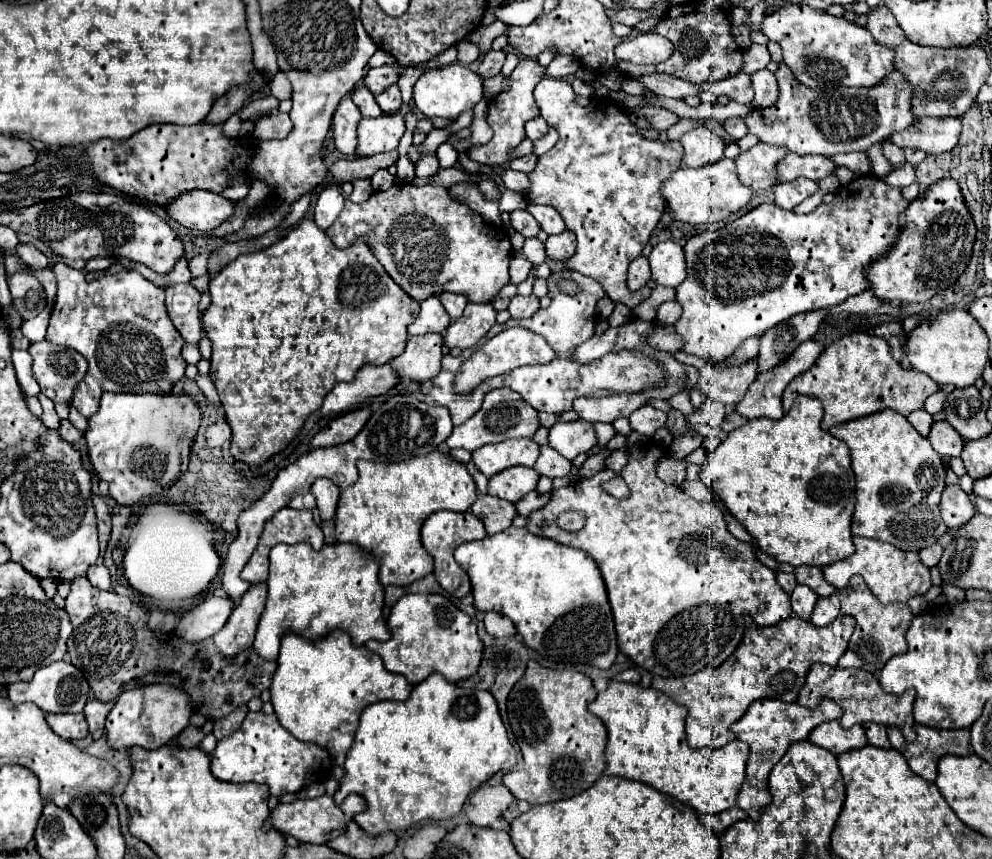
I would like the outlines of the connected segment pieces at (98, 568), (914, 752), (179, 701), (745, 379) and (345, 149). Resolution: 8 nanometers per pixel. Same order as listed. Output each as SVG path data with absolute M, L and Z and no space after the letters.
M95 563L89 567L87 571L87 579L91 581L93 587L99 587L99 589L111 589L111 581L109 581L109 571L103 563Z
M915 723L917 739L913 743L905 741L899 727L887 727L887 735L891 745L905 755L909 767L927 781L935 781L937 777L937 761L951 753L951 755L969 755L971 751L971 735L969 729L945 731L945 729L931 729L925 725Z
M151 685L127 691L119 695L111 713L107 715L105 721L107 745L117 751L131 749L135 745L143 749L163 747L169 739L177 737L189 725L189 717L191 717L191 703L187 695L183 695L183 691L175 691L175 687Z
M751 359L743 365L707 363L703 369L699 369L693 387L697 387L707 399L715 399L727 403L727 407L733 407L733 403L739 403L739 399L743 399L757 373L757 359Z
M351 97L341 99L341 103L333 115L333 137L335 137L337 149L345 155L355 153L355 143L357 143L355 127L359 123L359 119L361 119L359 107L351 101Z

